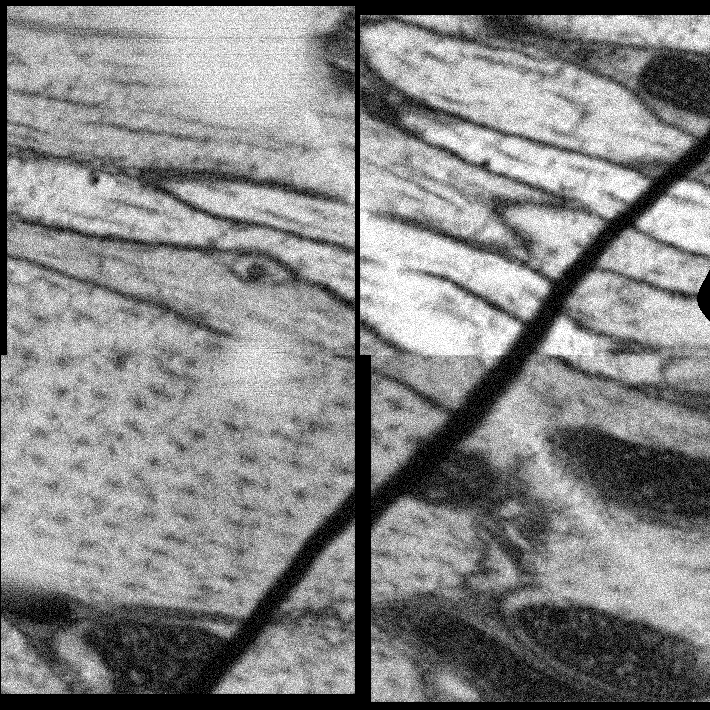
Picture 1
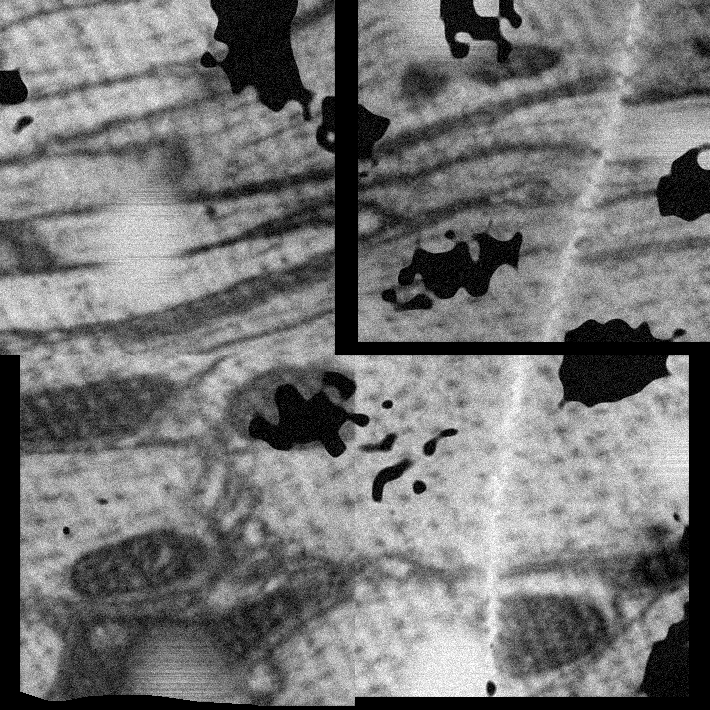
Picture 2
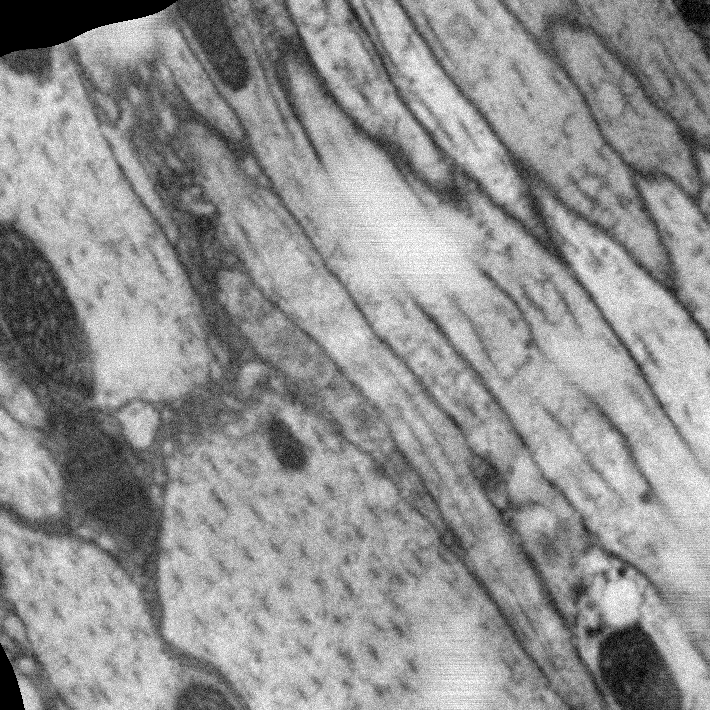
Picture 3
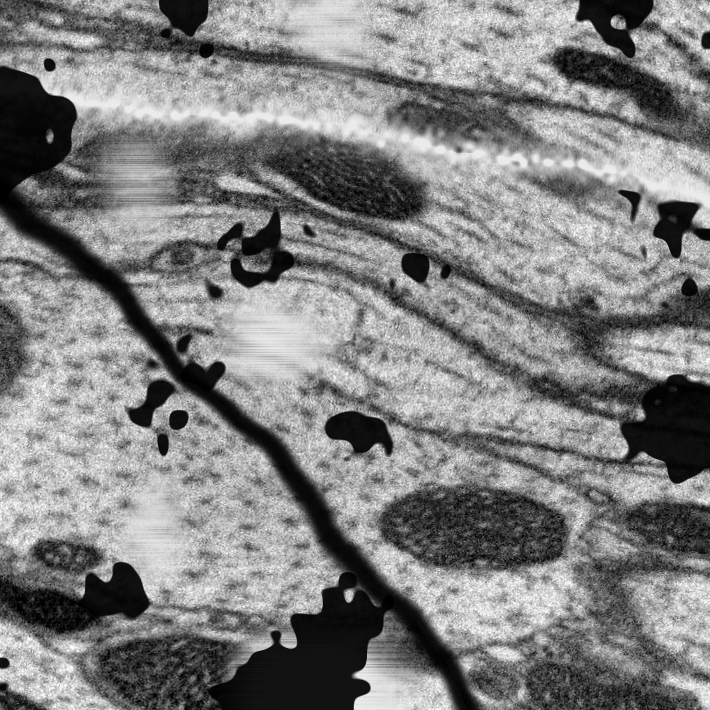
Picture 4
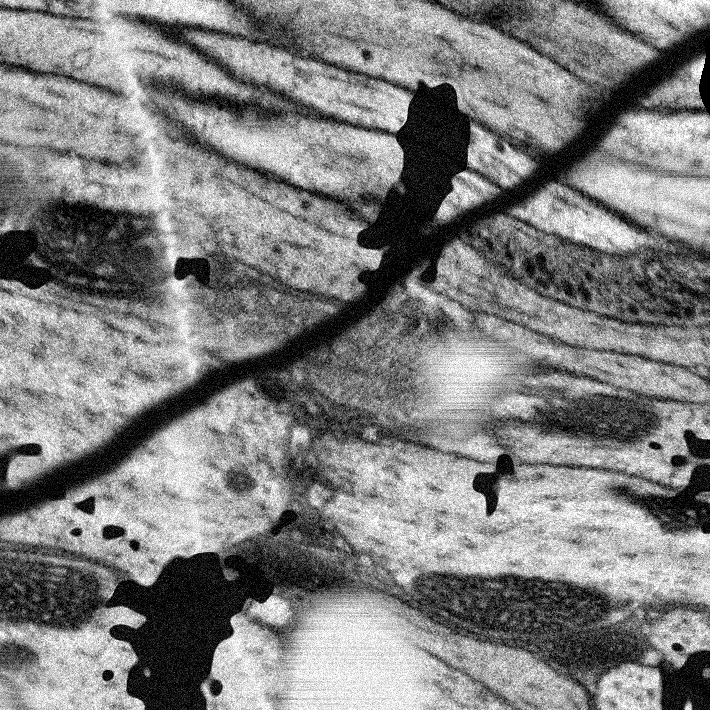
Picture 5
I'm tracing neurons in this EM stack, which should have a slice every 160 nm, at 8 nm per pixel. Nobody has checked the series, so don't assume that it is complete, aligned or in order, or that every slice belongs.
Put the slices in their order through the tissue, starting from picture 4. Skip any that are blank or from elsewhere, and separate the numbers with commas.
4, 2, 1, 3, 5

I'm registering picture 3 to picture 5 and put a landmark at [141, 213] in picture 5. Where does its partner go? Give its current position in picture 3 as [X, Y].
[568, 539]

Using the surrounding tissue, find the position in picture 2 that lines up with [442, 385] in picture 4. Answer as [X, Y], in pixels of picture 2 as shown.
[263, 290]

